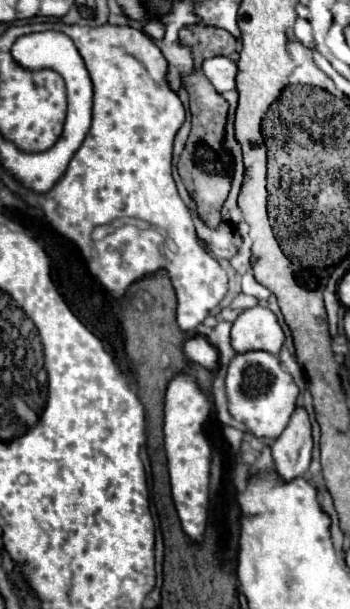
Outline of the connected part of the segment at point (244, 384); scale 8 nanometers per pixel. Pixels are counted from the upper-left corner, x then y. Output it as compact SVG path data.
M248 351L242 355L234 355L228 377L226 377L226 395L228 409L232 417L248 427L248 431L256 437L276 439L288 425L290 415L296 409L298 387L292 381L290 373L282 371L278 359L266 351Z

